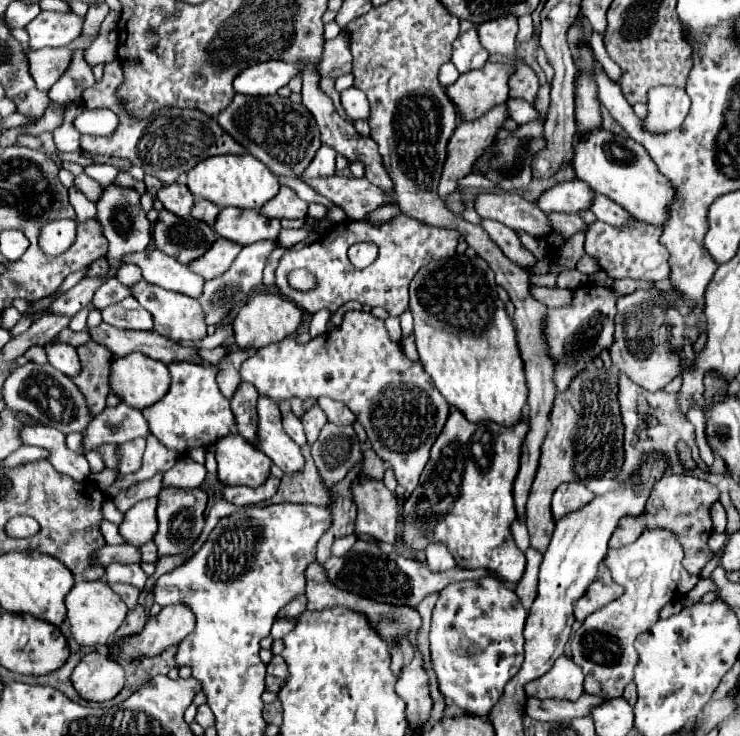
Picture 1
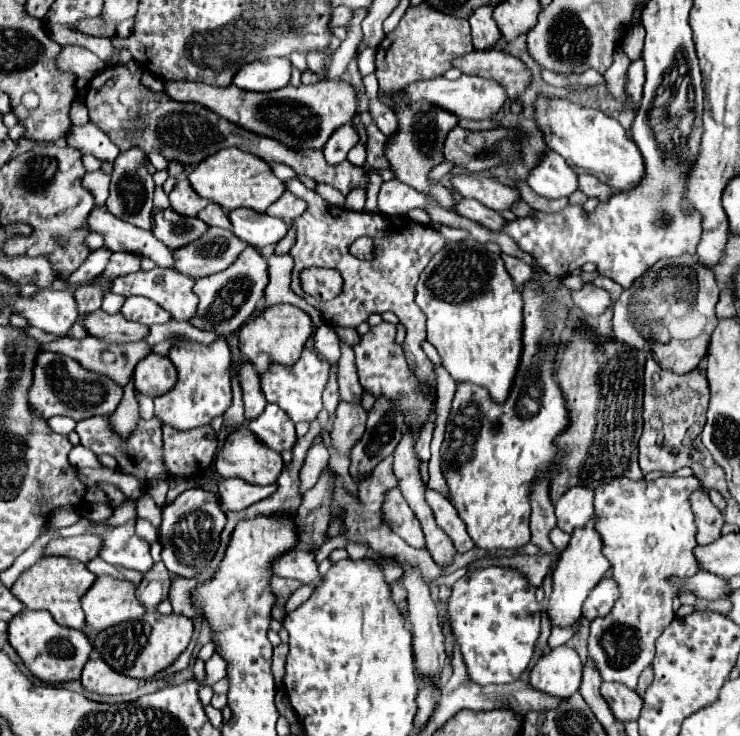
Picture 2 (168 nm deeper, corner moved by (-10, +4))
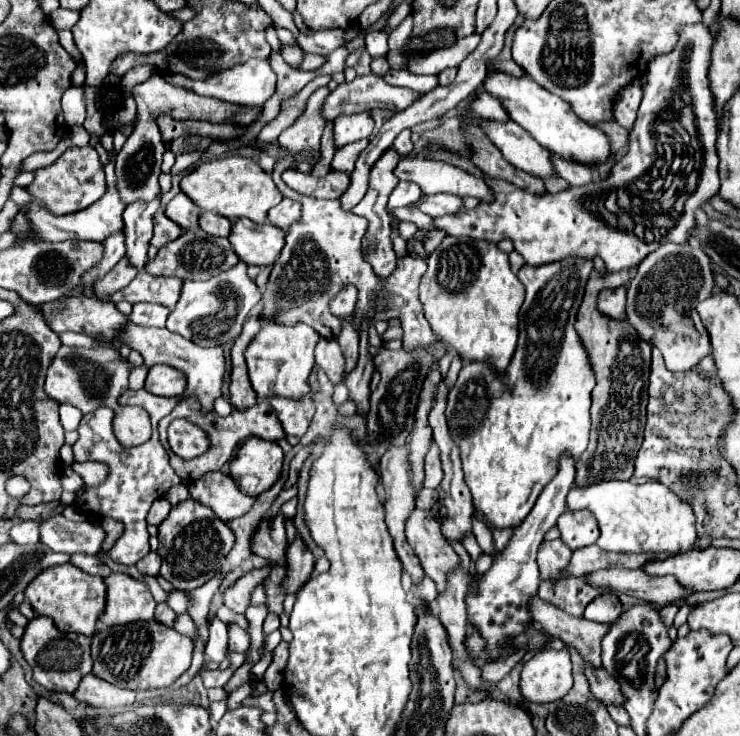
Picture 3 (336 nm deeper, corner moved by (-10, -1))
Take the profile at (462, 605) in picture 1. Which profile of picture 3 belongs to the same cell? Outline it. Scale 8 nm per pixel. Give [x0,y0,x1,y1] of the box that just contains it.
[467,453,575,657]

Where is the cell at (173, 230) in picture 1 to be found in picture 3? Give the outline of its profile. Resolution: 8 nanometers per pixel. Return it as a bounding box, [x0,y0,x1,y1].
[151,211,183,249]

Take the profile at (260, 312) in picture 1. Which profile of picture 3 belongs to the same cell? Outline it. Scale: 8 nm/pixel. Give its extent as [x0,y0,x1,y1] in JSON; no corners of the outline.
[245,323,321,399]

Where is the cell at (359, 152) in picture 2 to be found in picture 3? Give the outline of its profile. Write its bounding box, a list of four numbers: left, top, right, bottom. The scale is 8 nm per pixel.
[333,139,369,175]

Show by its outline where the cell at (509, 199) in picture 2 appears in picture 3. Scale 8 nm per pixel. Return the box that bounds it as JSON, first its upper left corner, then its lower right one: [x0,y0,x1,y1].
[395,157,493,201]

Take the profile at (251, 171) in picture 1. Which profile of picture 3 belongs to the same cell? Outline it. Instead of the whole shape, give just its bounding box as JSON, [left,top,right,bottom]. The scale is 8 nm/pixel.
[181,155,283,223]

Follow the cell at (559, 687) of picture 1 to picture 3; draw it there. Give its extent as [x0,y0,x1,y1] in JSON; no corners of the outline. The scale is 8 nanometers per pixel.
[519,649,573,703]

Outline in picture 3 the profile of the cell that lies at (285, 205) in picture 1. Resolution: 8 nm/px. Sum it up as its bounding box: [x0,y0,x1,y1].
[267,199,301,231]

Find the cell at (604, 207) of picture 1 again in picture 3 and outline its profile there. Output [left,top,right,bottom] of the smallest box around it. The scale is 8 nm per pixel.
[551,153,593,185]

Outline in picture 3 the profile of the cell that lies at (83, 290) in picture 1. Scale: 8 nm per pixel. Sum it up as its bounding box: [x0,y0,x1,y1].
[123,193,161,269]

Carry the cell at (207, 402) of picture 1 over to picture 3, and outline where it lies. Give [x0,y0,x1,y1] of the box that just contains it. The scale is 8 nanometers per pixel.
[119,321,225,411]

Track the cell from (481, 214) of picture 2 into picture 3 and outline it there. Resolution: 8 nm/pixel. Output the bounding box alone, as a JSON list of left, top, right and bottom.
[417,193,461,217]

